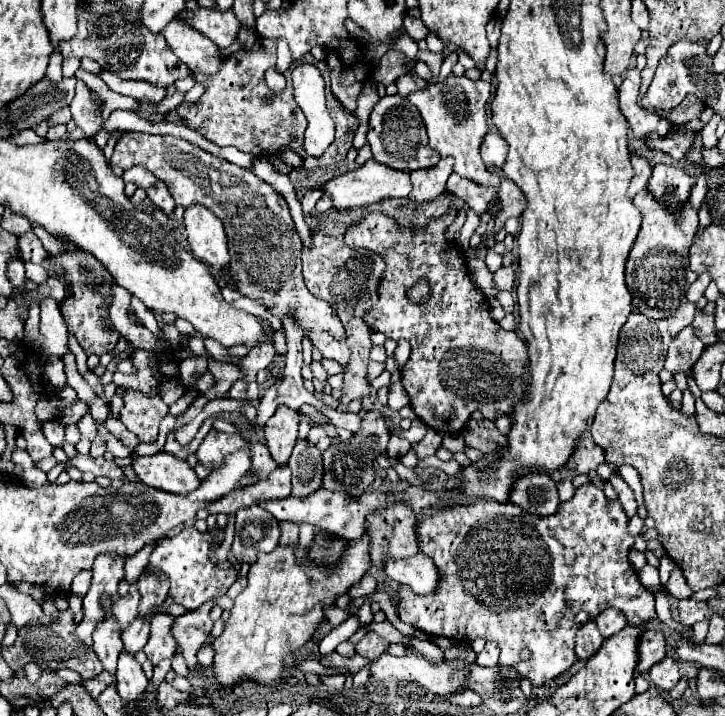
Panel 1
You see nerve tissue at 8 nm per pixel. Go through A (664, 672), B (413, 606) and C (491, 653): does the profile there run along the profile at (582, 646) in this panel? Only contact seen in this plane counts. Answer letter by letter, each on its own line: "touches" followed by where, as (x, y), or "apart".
A: apart
B: touches (575, 637)
C: apart

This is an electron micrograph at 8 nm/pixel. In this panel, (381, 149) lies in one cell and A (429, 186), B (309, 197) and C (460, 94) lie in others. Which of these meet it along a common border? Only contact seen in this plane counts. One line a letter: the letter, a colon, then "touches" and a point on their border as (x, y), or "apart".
A: touches (427, 167)
B: apart
C: touches (425, 127)

